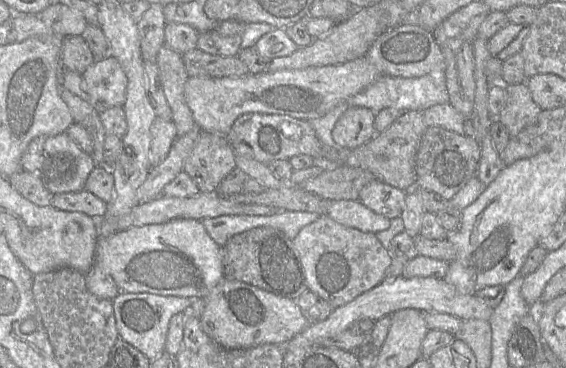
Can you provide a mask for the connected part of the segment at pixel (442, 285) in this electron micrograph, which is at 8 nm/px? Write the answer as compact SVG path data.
M400 275L395 278L385 278L380 284L357 296L347 304L334 308L325 320L308 324L282 348L283 350L295 350L316 346L321 341L349 329L350 325L359 319L368 318L376 321L406 308L414 308L422 312L447 313L461 320L481 319L485 321L490 319L494 310L477 295L460 293L444 279L434 277L405 278Z

